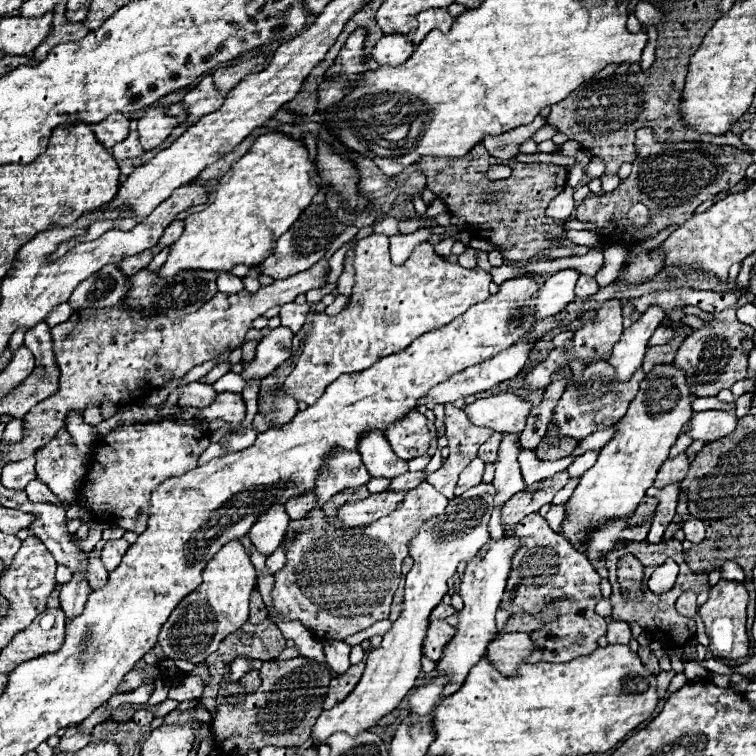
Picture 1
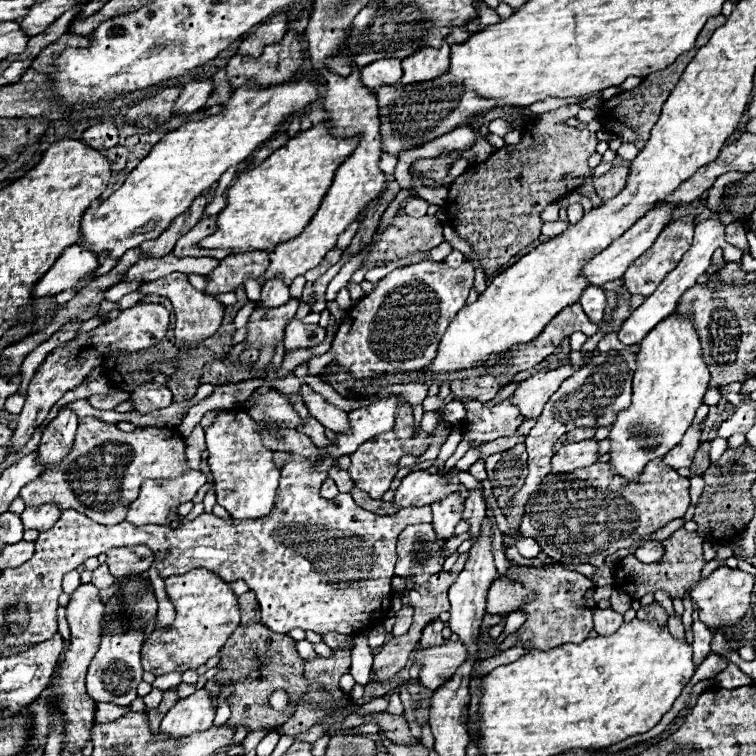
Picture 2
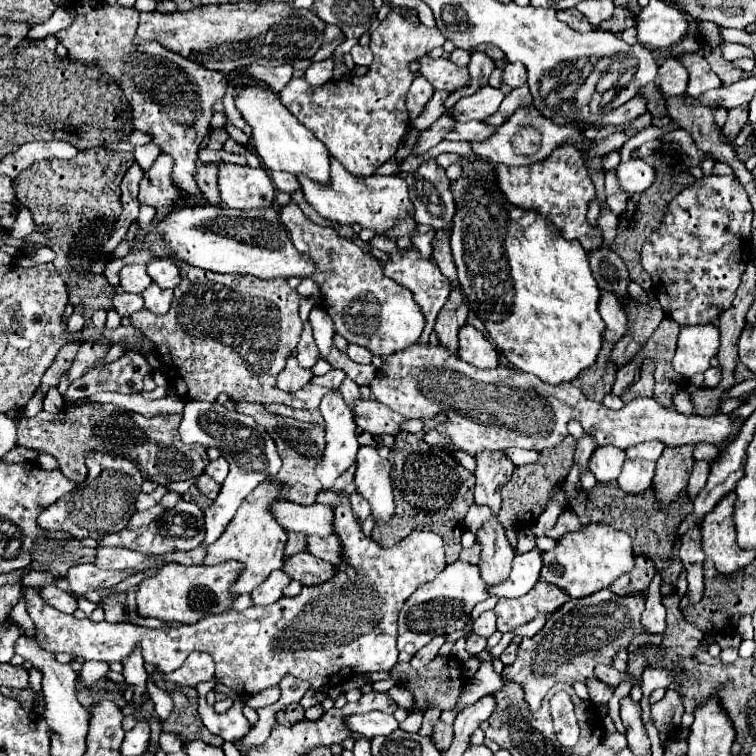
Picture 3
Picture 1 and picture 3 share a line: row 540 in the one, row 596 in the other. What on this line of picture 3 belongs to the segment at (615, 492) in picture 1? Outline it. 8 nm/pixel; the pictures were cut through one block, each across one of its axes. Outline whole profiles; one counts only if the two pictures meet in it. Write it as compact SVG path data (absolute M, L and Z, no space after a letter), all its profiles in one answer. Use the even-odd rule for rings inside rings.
M586 524L580 530L564 534L556 540L558 546L542 552L540 580L554 586L562 586L570 598L584 598L602 588L608 588L618 576L634 568L632 540L626 532L620 532L606 524Z

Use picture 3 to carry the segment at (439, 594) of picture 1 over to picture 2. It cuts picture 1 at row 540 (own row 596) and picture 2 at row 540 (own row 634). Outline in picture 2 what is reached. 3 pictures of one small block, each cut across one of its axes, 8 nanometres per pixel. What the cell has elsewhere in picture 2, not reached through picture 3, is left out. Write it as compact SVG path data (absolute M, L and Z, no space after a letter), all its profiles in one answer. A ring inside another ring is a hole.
M430 524L404 528L396 546L398 562L394 574L424 582L434 572L442 572L442 546L444 540L436 540L436 534Z

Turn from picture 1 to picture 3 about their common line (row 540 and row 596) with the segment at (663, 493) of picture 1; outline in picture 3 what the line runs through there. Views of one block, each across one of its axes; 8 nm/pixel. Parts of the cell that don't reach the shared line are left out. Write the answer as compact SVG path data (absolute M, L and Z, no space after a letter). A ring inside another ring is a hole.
M656 576L646 592L646 608L642 612L642 626L646 634L662 634L666 628L666 608L660 602L660 584L662 576Z

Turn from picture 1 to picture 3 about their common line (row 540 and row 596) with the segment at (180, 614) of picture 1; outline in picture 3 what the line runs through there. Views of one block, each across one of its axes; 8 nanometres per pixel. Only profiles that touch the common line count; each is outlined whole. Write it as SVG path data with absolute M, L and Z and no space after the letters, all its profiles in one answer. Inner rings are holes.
M268 480L262 482L258 488L254 488L244 498L242 506L238 508L236 516L230 520L224 534L214 544L210 544L208 550L206 550L204 566L228 562L228 560L238 560L238 562L244 564L244 568L240 570L238 580L230 586L230 596L232 598L238 598L242 594L250 594L256 586L260 586L270 576L270 572L282 568L286 530L282 526L278 526L278 522L274 522L274 516L270 514L270 504L276 500L280 488L282 486L272 484Z

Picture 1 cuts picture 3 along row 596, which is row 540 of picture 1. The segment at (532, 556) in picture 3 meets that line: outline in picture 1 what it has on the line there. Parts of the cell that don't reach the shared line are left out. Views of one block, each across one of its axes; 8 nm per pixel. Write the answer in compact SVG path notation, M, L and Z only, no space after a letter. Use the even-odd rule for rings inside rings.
M516 538L488 542L480 548L478 556L474 556L474 560L470 560L470 564L466 566L462 584L460 584L460 596L464 600L464 608L458 614L456 634L450 640L450 644L446 644L444 654L436 662L436 670L434 670L434 676L448 678L448 682L442 690L442 696L450 696L450 692L456 692L462 686L462 680L466 680L470 668L474 664L478 664L478 660L484 656L488 642L496 634L494 614L498 610L498 604L500 604L504 588L506 588L512 556L518 552L518 548L520 548L520 540L516 540Z

